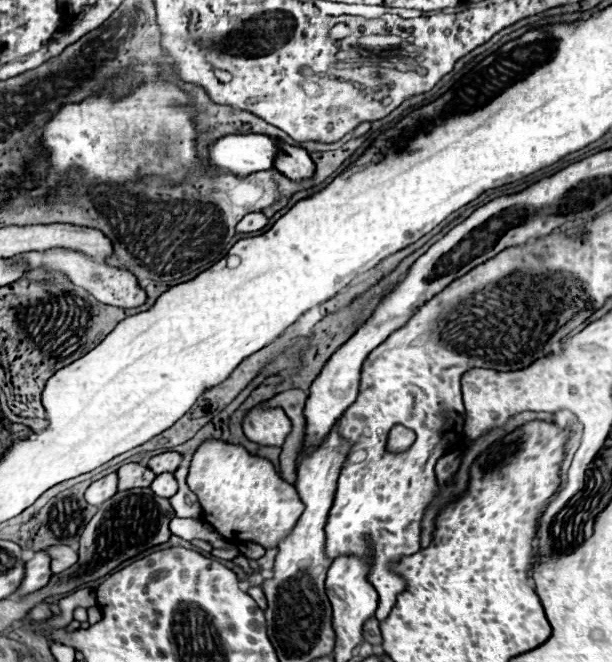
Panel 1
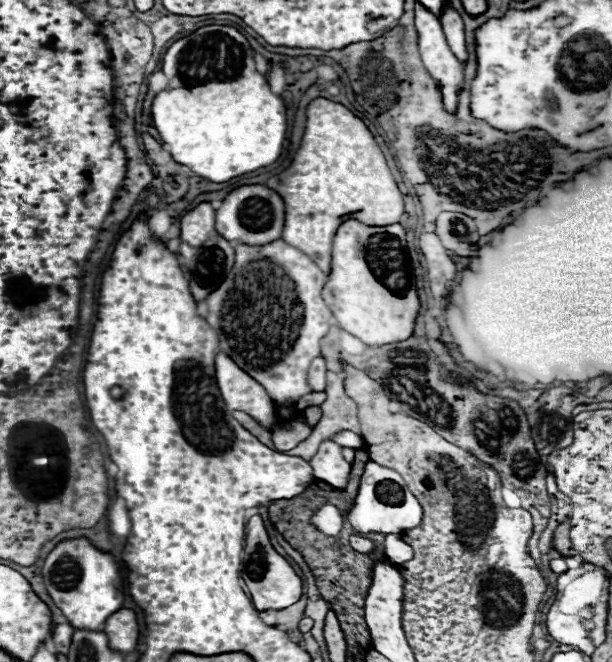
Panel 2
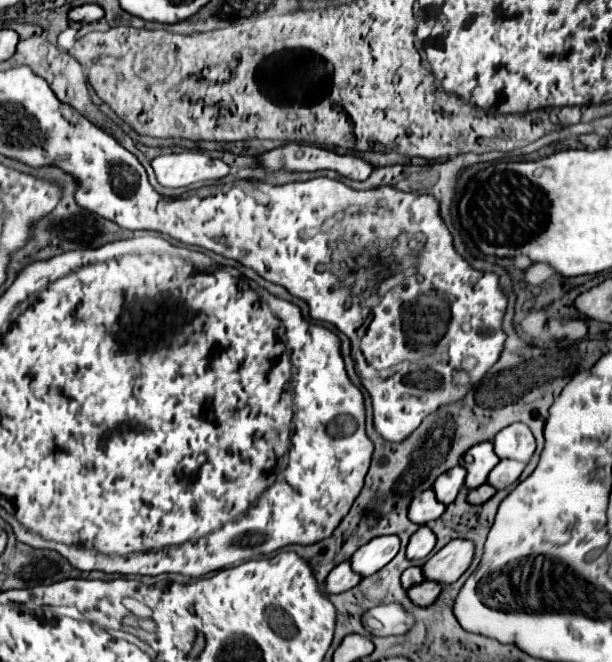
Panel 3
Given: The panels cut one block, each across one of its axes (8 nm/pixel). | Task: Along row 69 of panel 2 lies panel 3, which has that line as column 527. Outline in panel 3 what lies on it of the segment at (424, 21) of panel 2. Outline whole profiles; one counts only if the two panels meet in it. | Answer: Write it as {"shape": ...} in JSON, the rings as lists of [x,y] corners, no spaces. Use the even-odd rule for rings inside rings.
{"shape":[[[522,422],[510,424],[508,428],[500,430],[494,438],[494,452],[500,458],[512,458],[520,462],[528,462],[536,450],[536,440],[530,428]]]}

